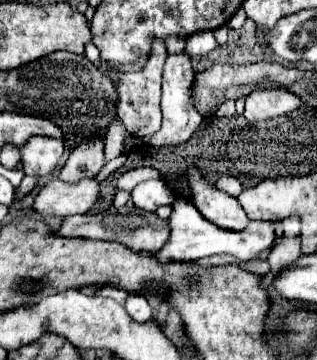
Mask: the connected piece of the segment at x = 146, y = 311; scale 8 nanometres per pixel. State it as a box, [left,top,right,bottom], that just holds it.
[124,294,154,322]

